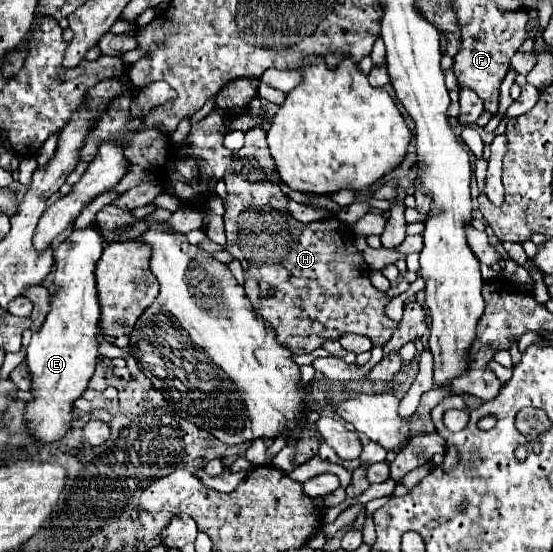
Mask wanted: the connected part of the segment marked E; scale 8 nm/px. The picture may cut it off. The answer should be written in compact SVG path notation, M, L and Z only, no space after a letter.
M87 226L87 228L73 228L71 234L69 234L61 244L57 244L57 246L53 248L53 258L55 258L55 280L53 280L53 288L55 288L55 292L51 294L51 308L49 308L49 314L47 314L43 326L41 326L37 332L33 332L31 342L29 342L29 346L27 346L27 366L29 366L29 372L31 372L31 376L33 376L33 398L31 398L31 402L27 404L27 420L29 420L29 426L31 426L31 430L33 430L33 436L35 436L41 444L55 442L55 440L59 440L59 438L69 430L69 426L71 426L71 408L73 408L73 402L83 394L83 390L87 388L87 382L89 382L89 378L93 376L95 366L97 366L97 342L95 342L95 336L99 334L99 328L97 328L97 326L99 326L99 302L97 302L97 290L95 290L95 274L93 274L93 270L95 270L95 264L97 264L101 252L103 252L103 238L101 238L99 230L93 228L93 226Z

